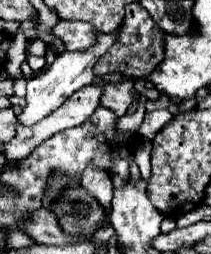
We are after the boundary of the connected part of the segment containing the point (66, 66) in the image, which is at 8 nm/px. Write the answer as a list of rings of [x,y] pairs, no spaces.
[[[120,27],[114,29],[112,33],[100,33],[100,39],[96,39],[96,47],[88,47],[88,51],[64,51],[54,59],[54,63],[50,65],[50,69],[46,73],[42,73],[40,77],[28,79],[28,95],[26,95],[28,105],[18,115],[18,121],[24,125],[38,123],[48,113],[56,111],[74,91],[92,83],[94,81],[94,73],[92,73],[94,63],[118,41],[118,37],[120,37]]]

